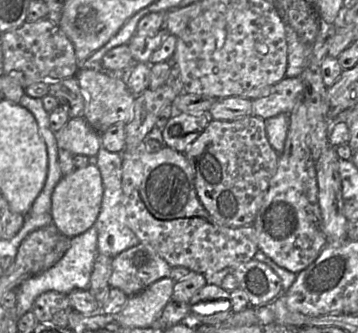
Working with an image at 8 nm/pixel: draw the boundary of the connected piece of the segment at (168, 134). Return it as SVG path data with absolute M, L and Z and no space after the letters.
M173 113L162 129L164 141L168 147L184 153L204 131L210 120L208 113Z

